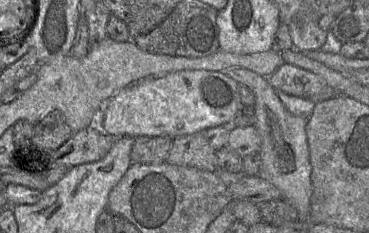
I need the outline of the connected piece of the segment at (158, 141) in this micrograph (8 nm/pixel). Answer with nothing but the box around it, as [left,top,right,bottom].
[131,136,173,165]

